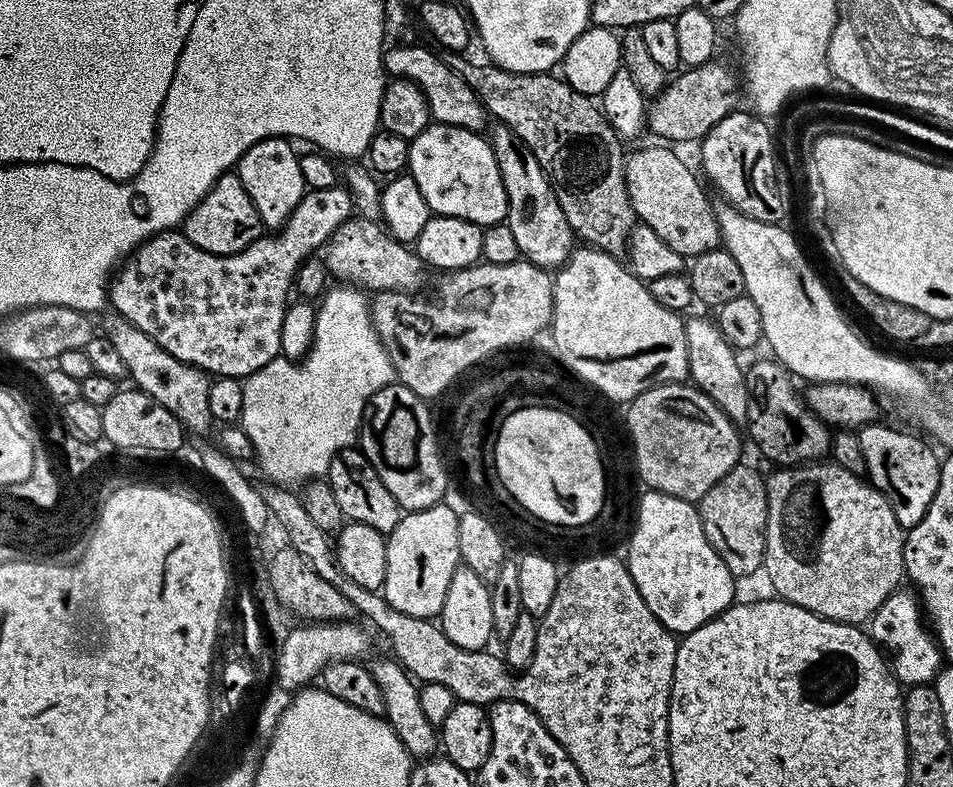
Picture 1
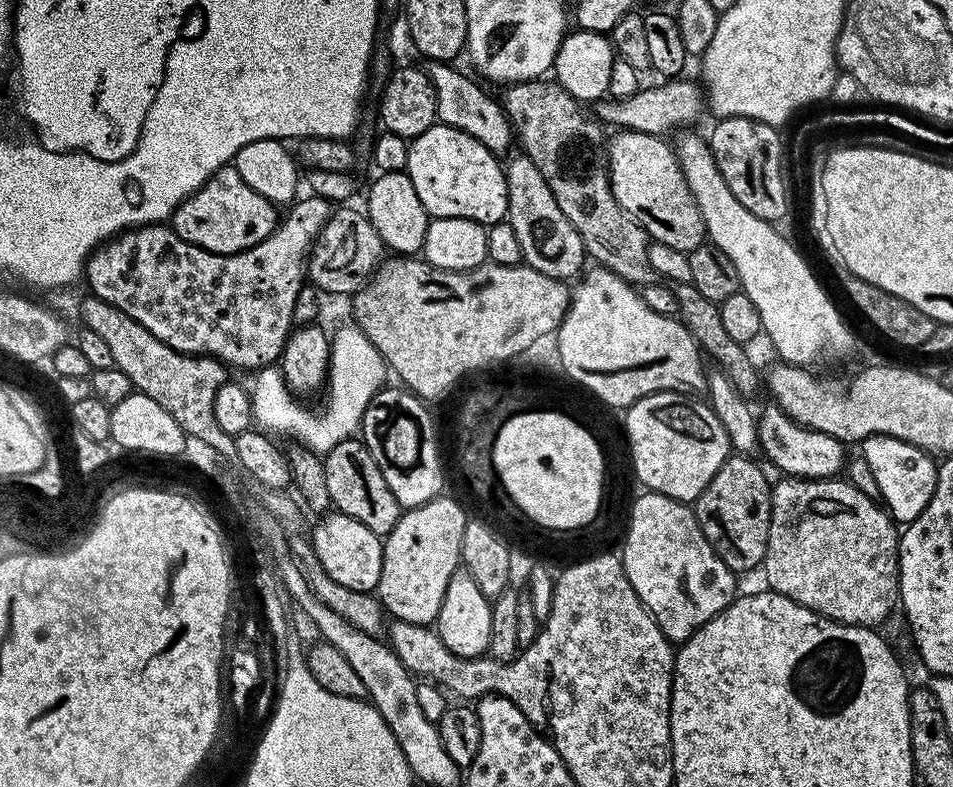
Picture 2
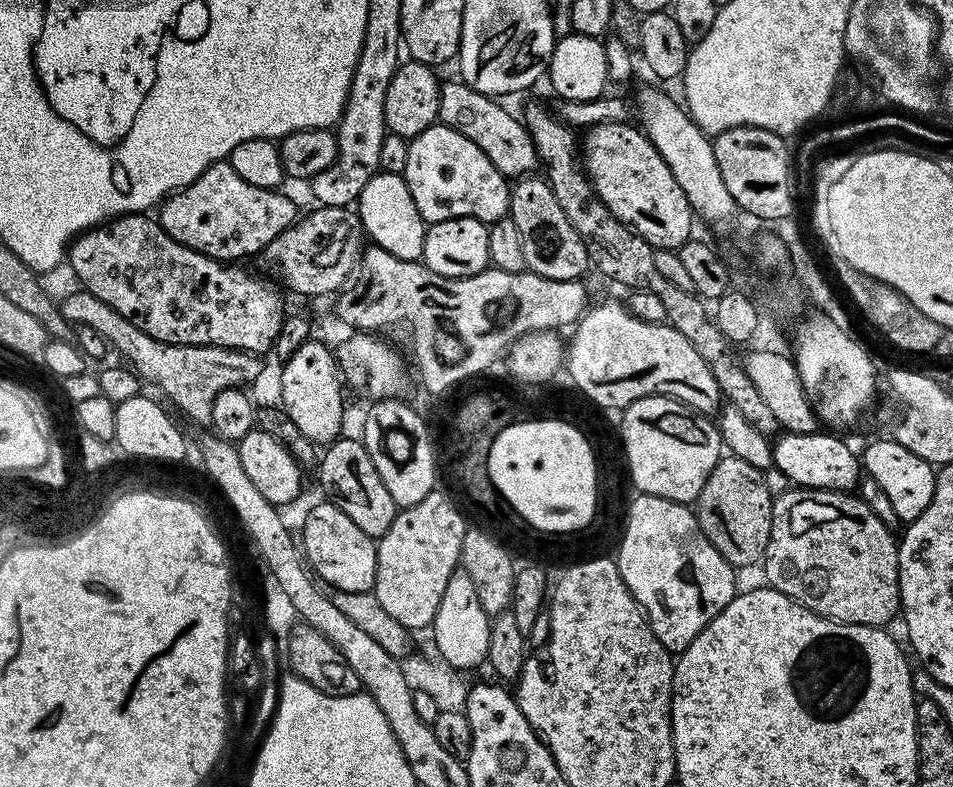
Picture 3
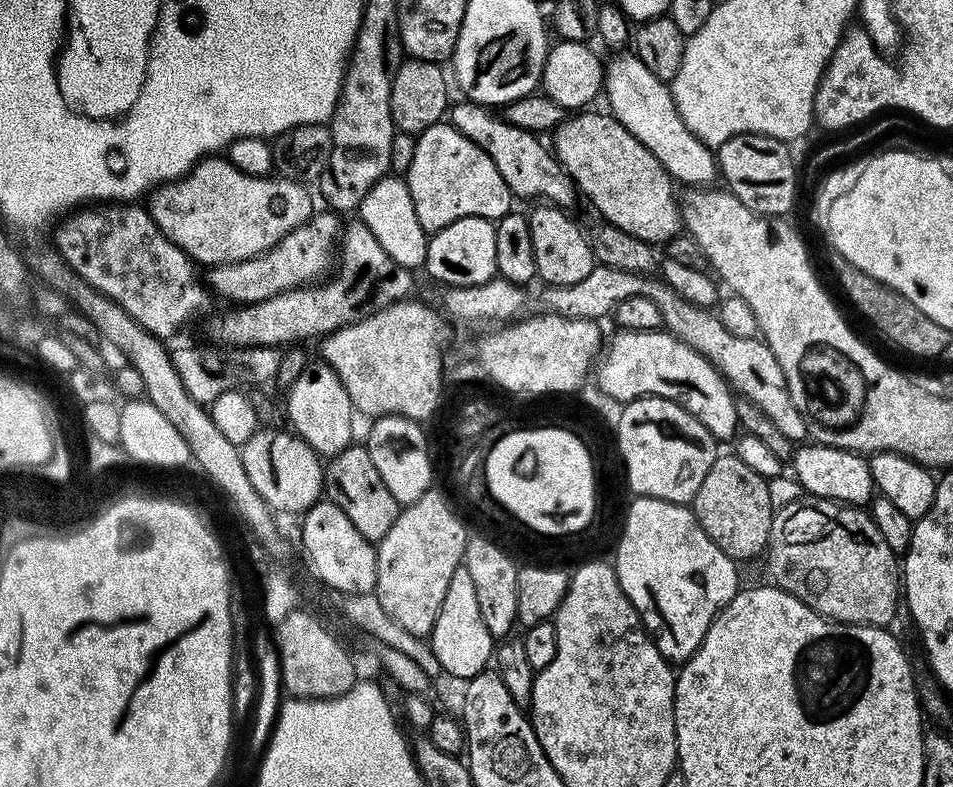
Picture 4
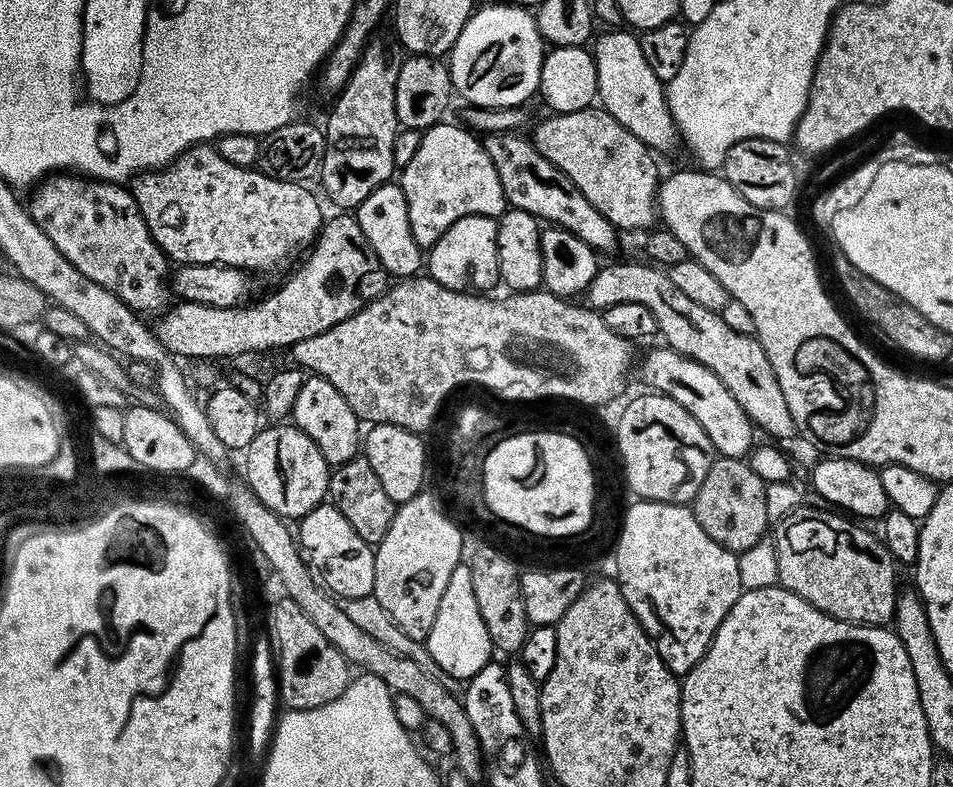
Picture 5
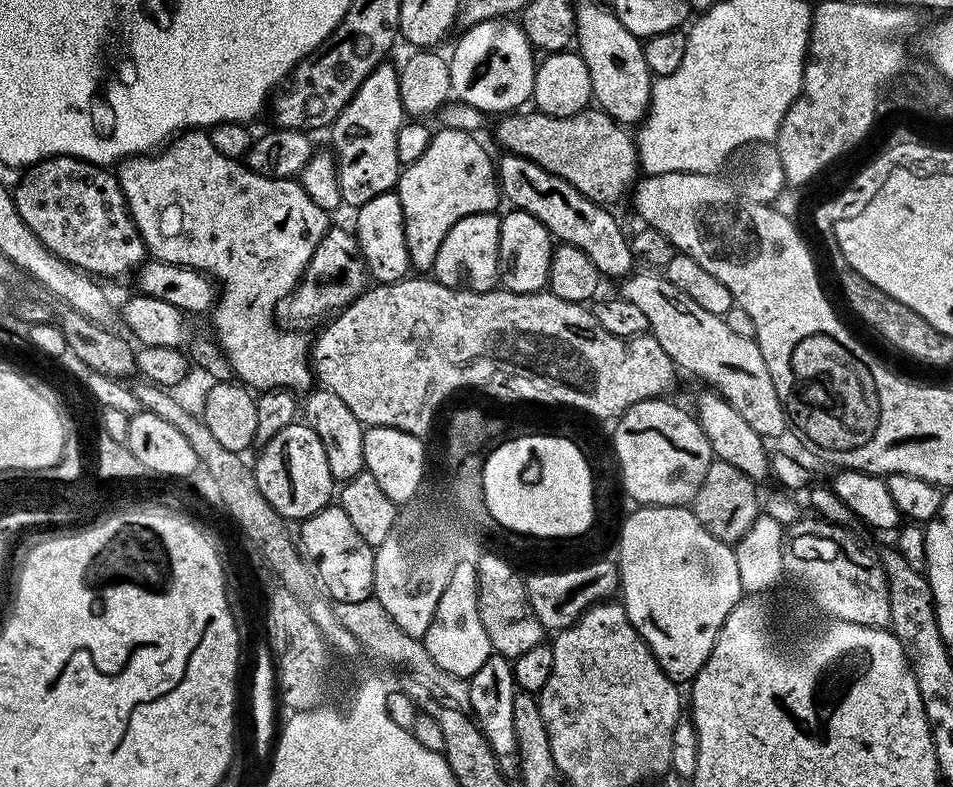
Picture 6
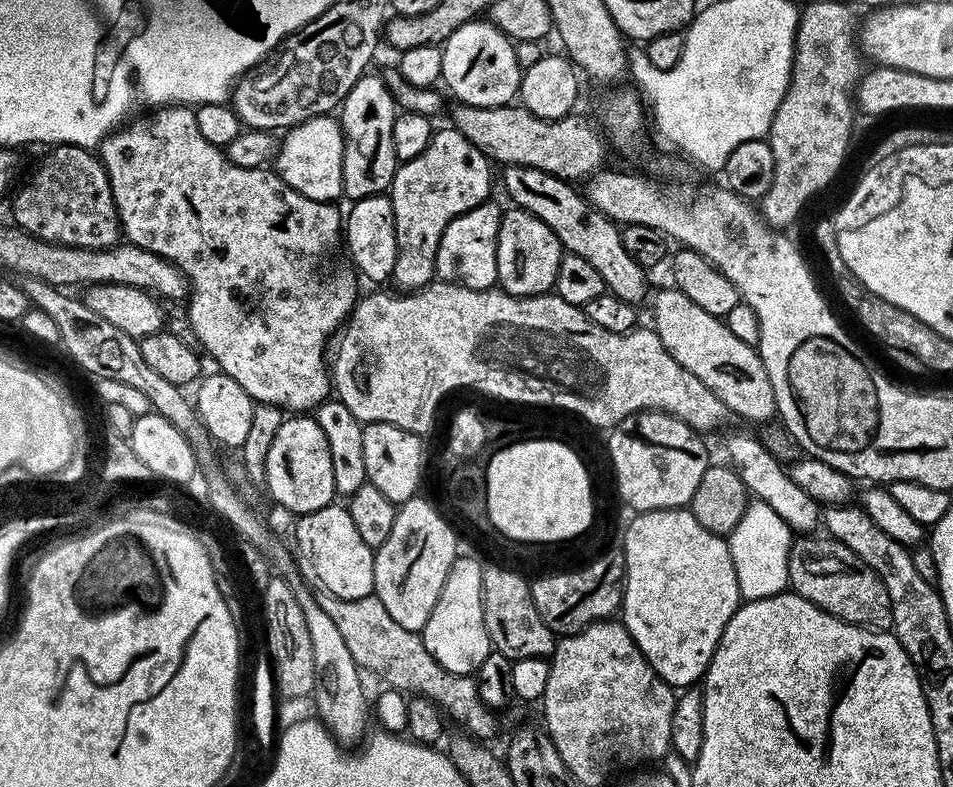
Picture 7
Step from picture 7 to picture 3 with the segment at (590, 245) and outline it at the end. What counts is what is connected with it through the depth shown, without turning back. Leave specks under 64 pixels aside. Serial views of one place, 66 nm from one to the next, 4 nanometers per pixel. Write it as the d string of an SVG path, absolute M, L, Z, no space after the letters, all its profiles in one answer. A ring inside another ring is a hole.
M453 78L449 84L444 82L440 85L438 120L448 128L458 130L458 134L470 138L470 142L474 142L474 146L478 146L478 150L482 150L482 154L486 154L486 158L490 158L490 162L494 162L496 169L503 172L505 177L520 178L535 173L538 157L526 124L517 113L515 116L507 112L500 104L503 103L499 99L475 92L470 85Z

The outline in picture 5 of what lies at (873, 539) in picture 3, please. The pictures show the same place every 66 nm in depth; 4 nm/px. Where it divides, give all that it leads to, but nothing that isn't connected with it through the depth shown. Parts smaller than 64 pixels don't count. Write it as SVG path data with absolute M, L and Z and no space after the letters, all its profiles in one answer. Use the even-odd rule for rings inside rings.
M801 506L795 511L795 518L783 519L775 525L779 587L798 594L835 620L887 625L896 609L898 595L896 561L888 553L883 539L877 533L875 536L867 532L863 523L832 510L824 511L828 512L816 516L814 509Z

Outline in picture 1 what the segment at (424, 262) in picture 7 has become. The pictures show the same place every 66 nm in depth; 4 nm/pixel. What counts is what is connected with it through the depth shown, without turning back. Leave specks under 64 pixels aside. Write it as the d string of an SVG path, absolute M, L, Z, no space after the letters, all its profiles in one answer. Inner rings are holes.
M430 123L408 145L406 172L418 182L429 213L462 218L481 226L501 223L508 215L500 163L494 158L491 143L481 133L453 124Z

